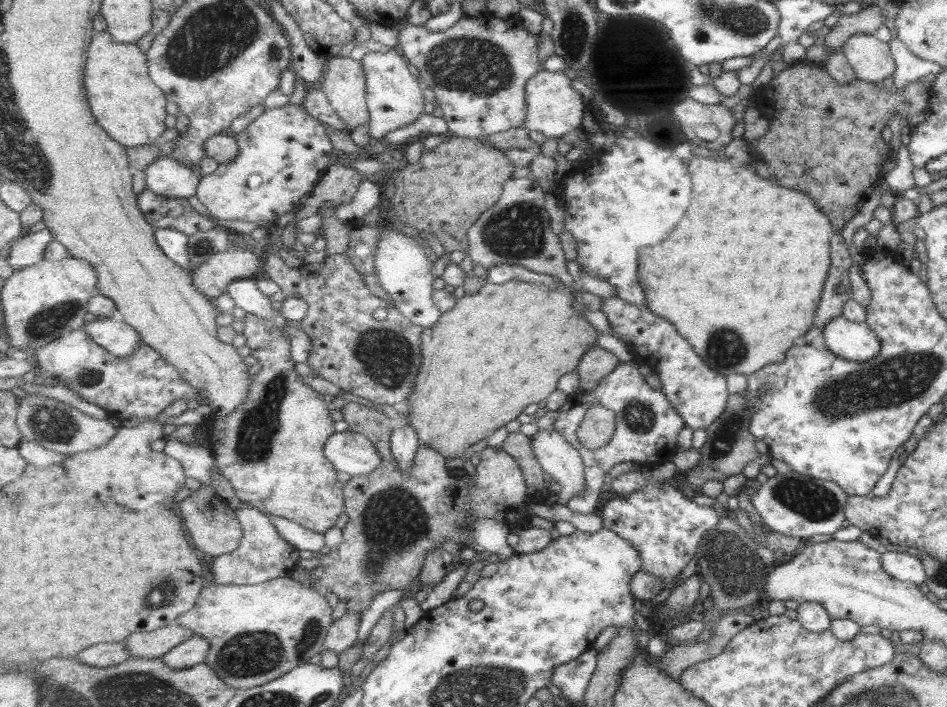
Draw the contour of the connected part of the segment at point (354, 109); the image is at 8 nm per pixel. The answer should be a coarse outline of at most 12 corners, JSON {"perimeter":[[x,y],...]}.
{"perimeter":[[333,57],[323,89],[350,133],[371,121],[362,60]]}

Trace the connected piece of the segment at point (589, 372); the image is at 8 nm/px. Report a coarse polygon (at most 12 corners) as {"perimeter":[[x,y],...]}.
{"perimeter":[[592,348],[578,374],[581,390],[594,394],[602,380],[618,370],[620,358]]}

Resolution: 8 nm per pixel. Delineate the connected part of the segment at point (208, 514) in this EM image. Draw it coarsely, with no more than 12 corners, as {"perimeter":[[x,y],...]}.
{"perimeter":[[210,485],[179,507],[194,544],[215,559],[245,537],[237,510]]}

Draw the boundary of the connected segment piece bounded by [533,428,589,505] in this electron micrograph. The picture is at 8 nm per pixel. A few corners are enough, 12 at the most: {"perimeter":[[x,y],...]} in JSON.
{"perimeter":[[558,429],[533,447],[568,505],[589,486],[583,454]]}

